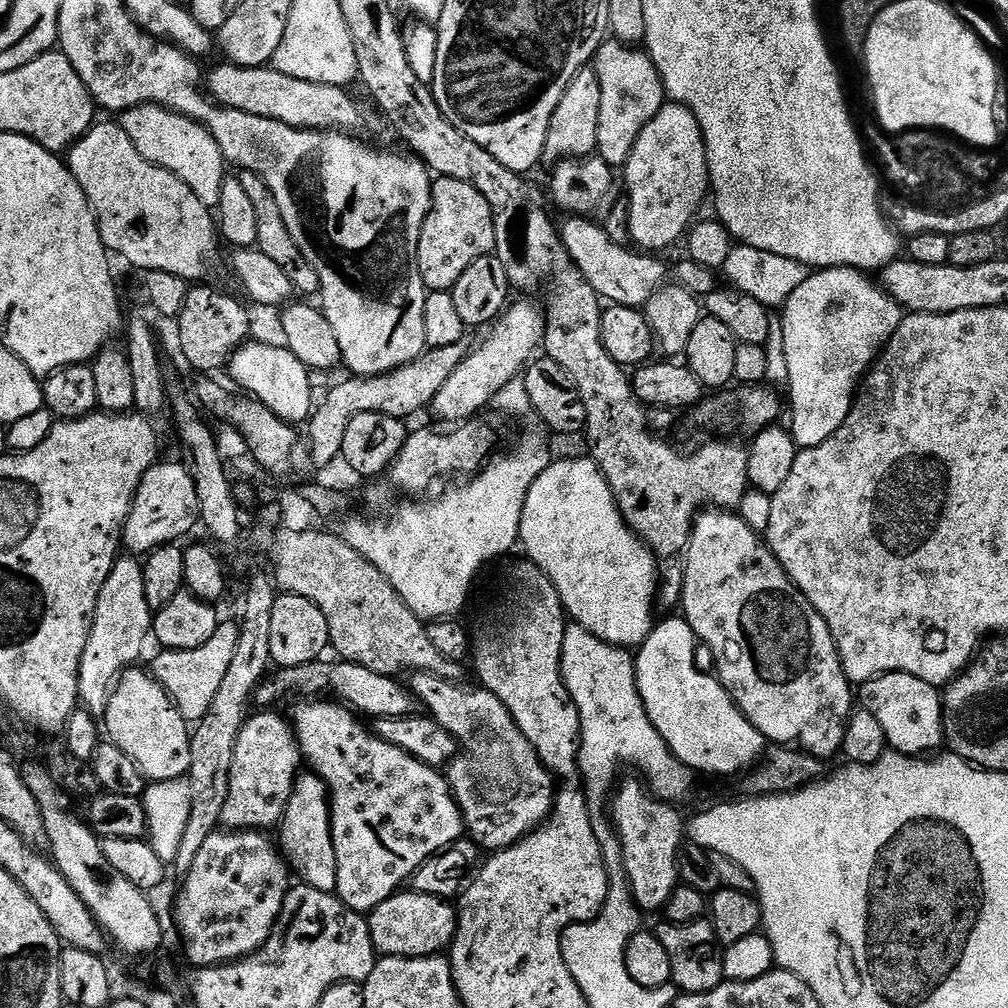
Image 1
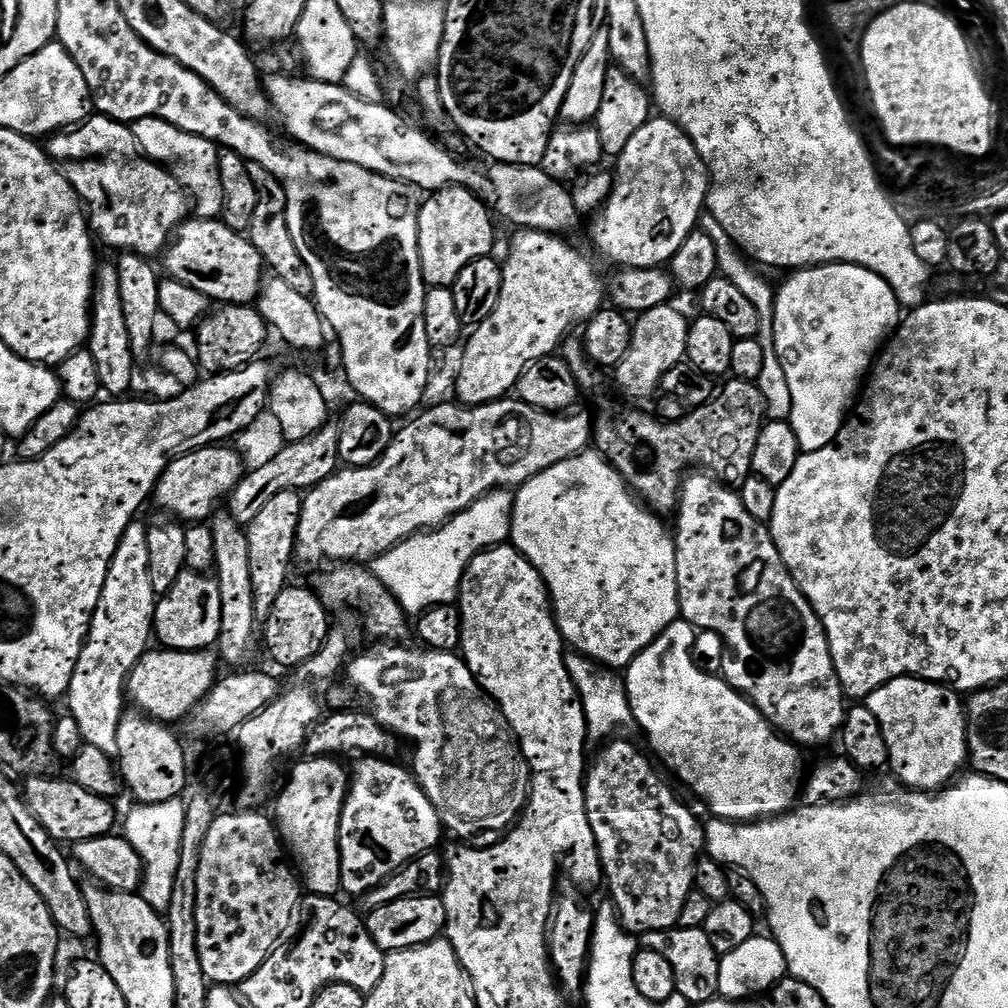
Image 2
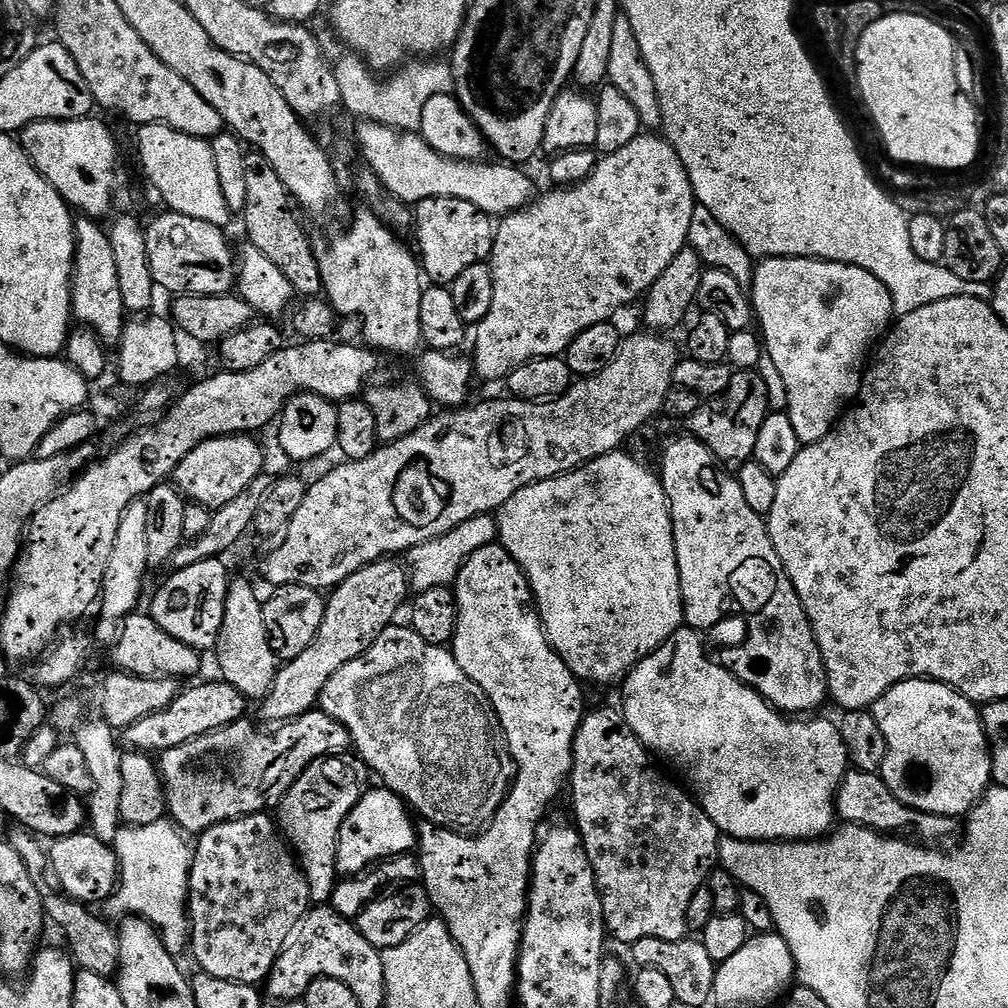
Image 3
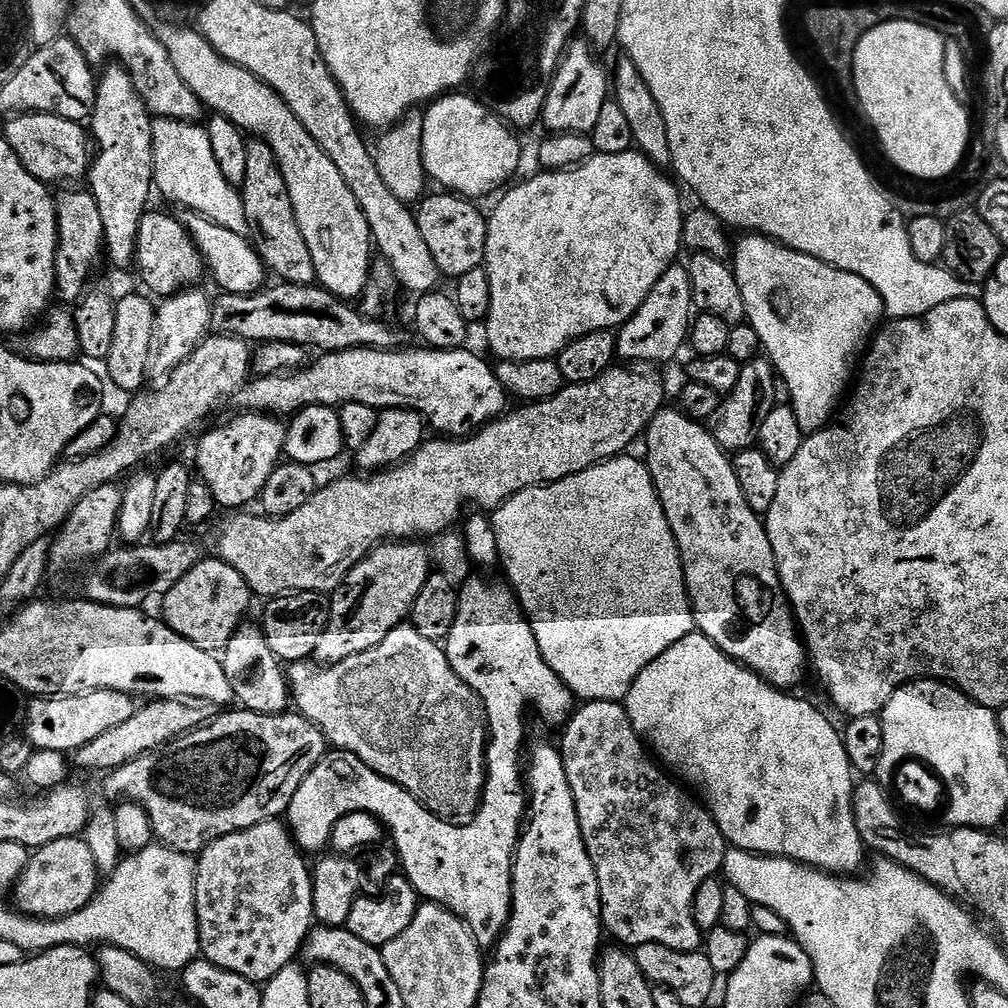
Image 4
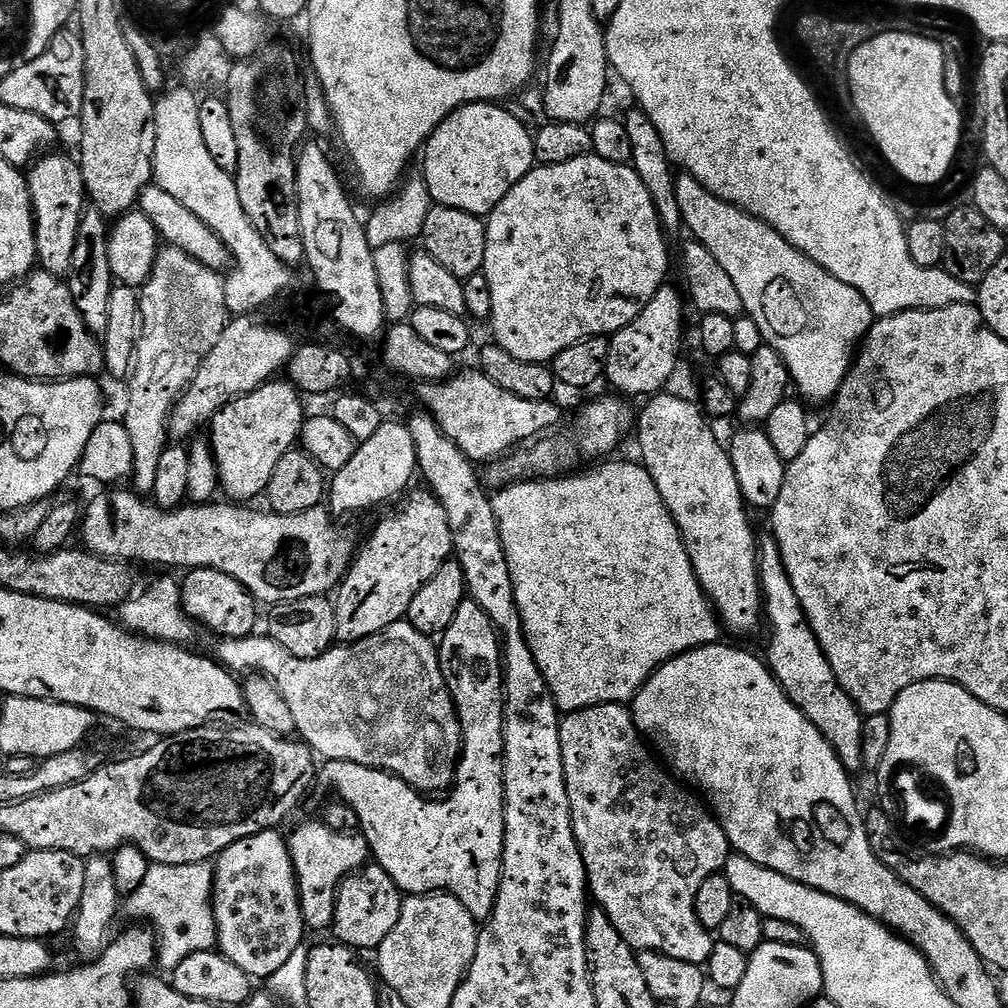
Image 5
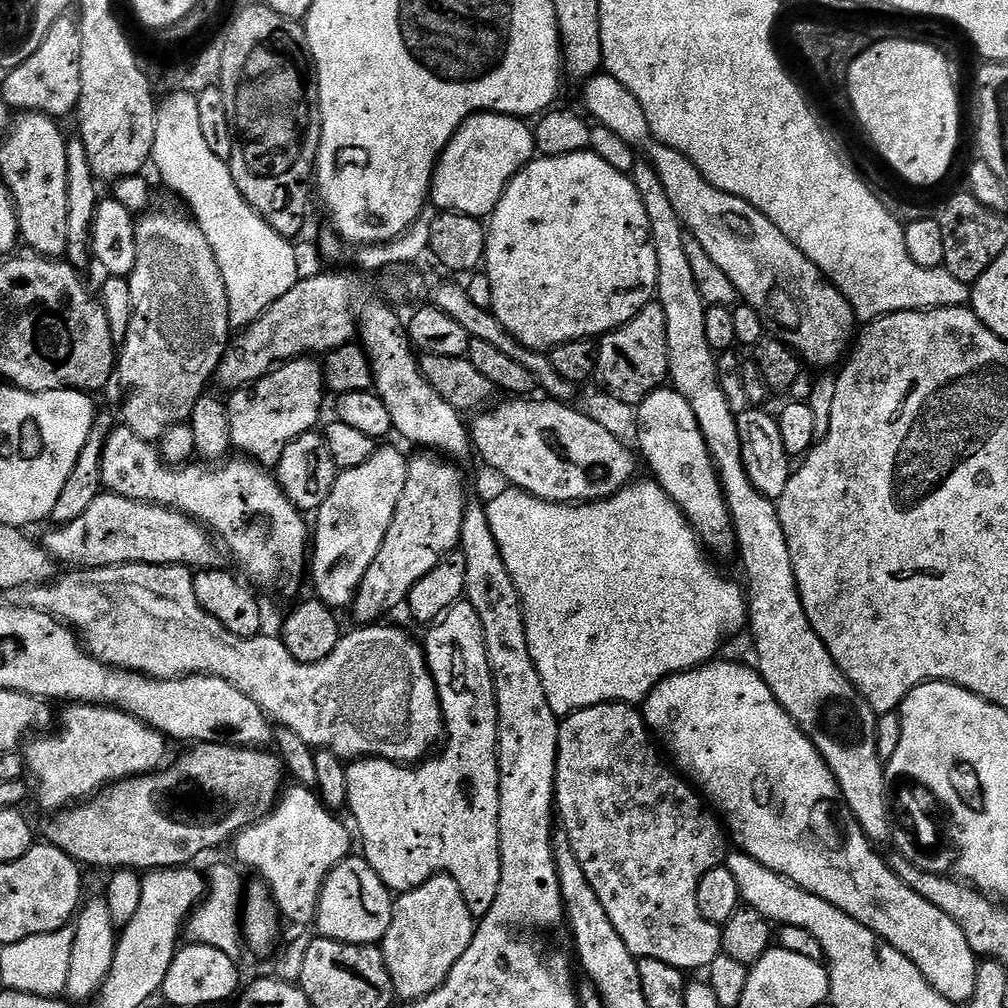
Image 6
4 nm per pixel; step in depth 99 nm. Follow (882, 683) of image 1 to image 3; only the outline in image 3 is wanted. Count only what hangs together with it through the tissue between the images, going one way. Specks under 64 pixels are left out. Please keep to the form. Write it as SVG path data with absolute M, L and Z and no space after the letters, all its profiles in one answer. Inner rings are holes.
M903 680L886 690L886 694L878 698L870 711L874 718L878 718L878 726L882 726L882 734L886 734L888 747L886 762L880 768L879 775L884 777L886 786L890 786L892 795L901 805L908 800L916 800L922 813L932 808L932 816L964 818L983 800L993 783L992 751L988 749L981 709L962 693L937 680ZM912 764L928 764L928 768L932 768L932 788L928 788L928 792L916 792L916 788L908 784Z

